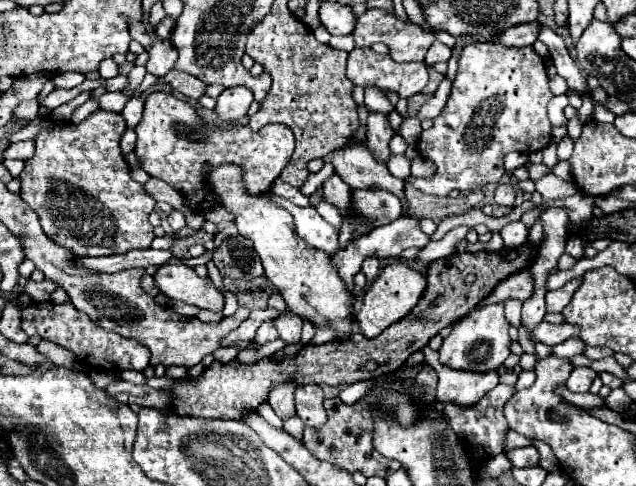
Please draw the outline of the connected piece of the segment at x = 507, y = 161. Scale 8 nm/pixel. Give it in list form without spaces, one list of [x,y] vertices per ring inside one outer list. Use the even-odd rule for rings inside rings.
[[[510,152],[510,154],[506,154],[506,158],[504,158],[504,170],[506,170],[506,172],[512,172],[514,168],[524,166],[526,162],[528,162],[528,154],[514,154],[514,152]]]

